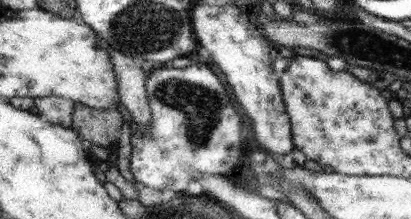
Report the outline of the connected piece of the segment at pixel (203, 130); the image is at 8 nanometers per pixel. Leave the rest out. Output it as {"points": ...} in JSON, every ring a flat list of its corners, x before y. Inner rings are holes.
{"points":[[194,63,184,69,152,69,147,72,145,81,148,103,152,117,145,127,133,125,133,133,130,137,133,147,130,157,130,171,133,171,134,179,144,183,148,187,162,191,171,189,180,195,185,192,190,179,196,180,200,175,226,175,234,171,242,163,242,117,238,115,236,107,230,103,228,91,220,77,206,65]]}

